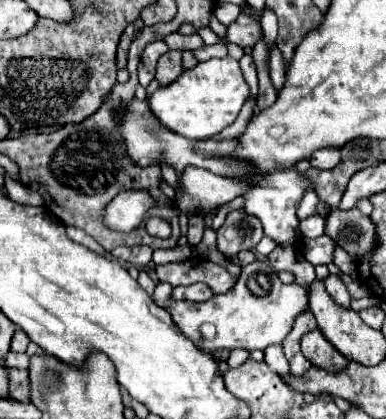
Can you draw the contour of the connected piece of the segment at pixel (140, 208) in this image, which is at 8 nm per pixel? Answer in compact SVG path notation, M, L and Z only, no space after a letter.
M123 191L105 209L105 223L111 231L133 231L155 205L147 191Z

